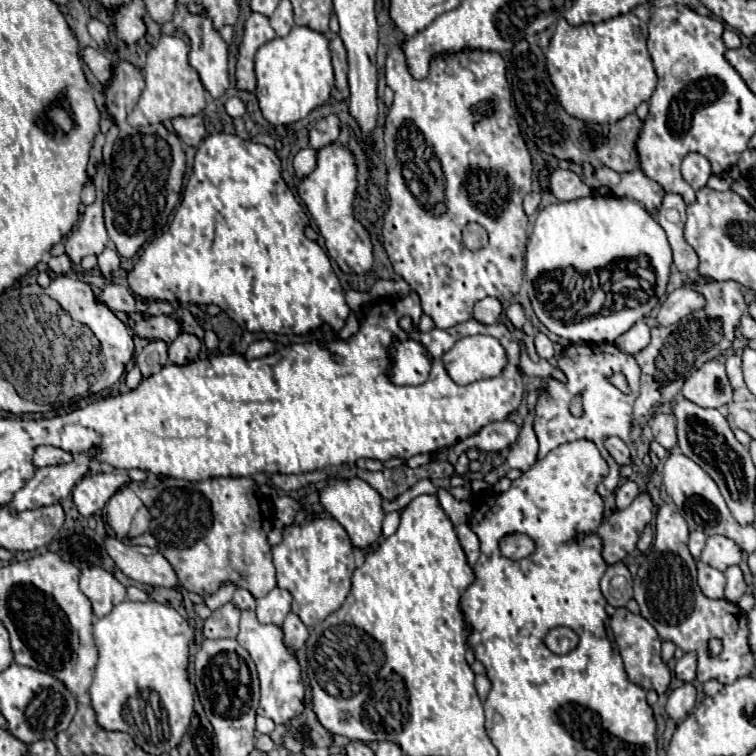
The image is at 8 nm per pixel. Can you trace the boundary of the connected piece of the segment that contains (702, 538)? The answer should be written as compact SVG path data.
M692 531L690 533L688 547L690 547L690 553L692 553L694 559L700 559L700 553L704 549L704 543L706 543L706 535L704 533L700 533L700 531Z

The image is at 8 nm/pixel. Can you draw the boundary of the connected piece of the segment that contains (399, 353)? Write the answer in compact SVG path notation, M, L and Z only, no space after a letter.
M408 339L408 341L396 341L392 345L392 381L396 385L420 385L428 379L430 373L430 355L426 349Z

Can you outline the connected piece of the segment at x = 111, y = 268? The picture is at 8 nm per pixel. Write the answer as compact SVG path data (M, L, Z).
M104 249L100 255L98 255L98 271L110 279L112 273L120 269L120 255L114 251L114 249Z

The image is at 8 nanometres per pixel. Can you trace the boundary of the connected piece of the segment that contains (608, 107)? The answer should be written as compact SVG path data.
M634 13L618 15L598 25L578 27L560 19L546 53L546 69L560 105L582 121L614 123L648 101L656 89L656 71L646 49L648 25Z

